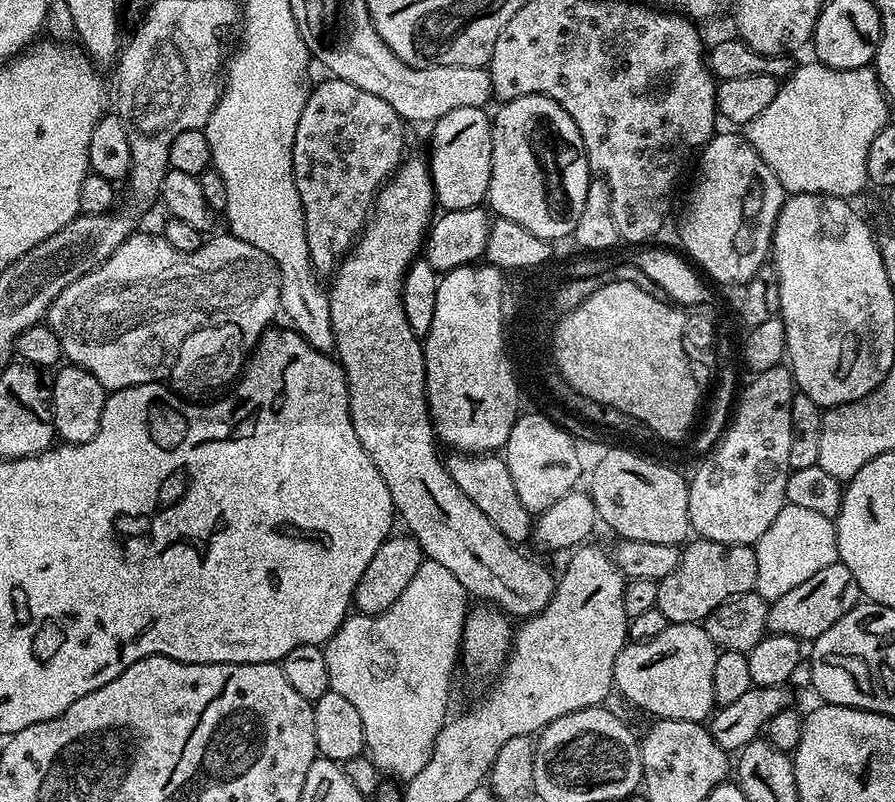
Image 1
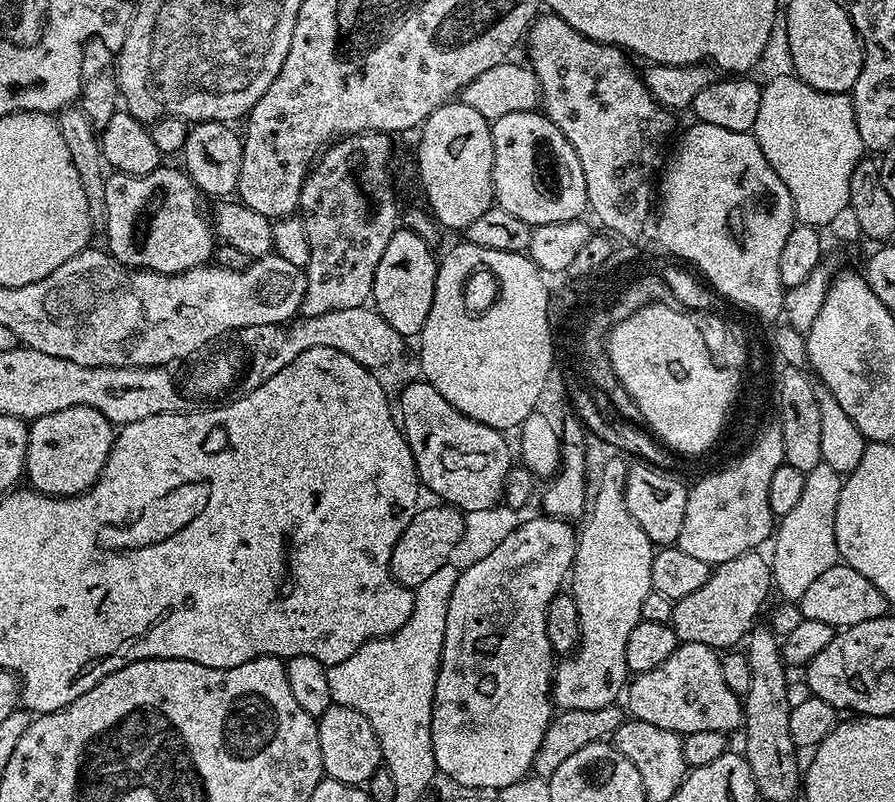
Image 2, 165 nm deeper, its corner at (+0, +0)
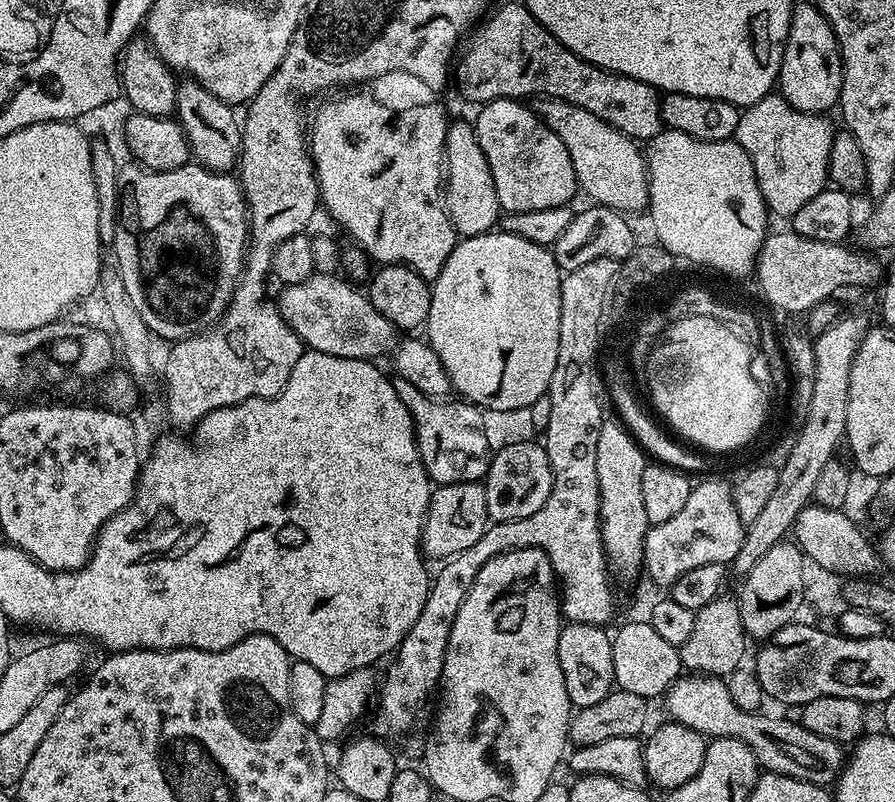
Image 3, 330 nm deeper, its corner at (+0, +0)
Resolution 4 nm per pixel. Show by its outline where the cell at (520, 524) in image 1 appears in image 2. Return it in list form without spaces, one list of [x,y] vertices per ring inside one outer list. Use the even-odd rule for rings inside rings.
[[[416,378],[413,384],[401,390],[398,412],[416,463],[416,475],[421,485],[436,495],[437,501],[463,513],[495,508],[501,503],[504,483],[514,467],[513,449],[512,452],[508,449],[508,440],[504,437],[507,435],[501,429],[466,418],[423,378]]]

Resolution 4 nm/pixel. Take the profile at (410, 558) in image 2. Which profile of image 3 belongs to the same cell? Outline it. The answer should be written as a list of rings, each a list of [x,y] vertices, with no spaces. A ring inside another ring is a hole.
[[[471,480],[433,487],[428,503],[428,517],[424,519],[424,528],[420,531],[423,555],[428,558],[433,556],[436,562],[443,562],[450,556],[462,554],[462,550],[474,546],[474,542],[482,538],[489,523],[483,483]]]

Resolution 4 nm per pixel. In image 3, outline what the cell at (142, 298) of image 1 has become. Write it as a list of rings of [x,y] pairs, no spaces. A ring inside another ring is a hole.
[[[314,274],[301,284],[281,287],[278,307],[282,318],[311,351],[338,358],[375,361],[376,356],[393,347],[398,336],[397,329],[386,318],[382,318],[378,310],[374,310],[372,301],[361,289],[360,292],[356,289],[359,287],[355,283],[344,278],[339,280],[338,277],[336,274]]]

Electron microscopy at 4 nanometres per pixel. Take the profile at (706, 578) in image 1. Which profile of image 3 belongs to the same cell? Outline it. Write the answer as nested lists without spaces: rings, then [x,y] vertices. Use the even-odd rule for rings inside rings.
[[[721,594],[706,602],[696,612],[694,631],[685,644],[680,645],[680,662],[689,673],[727,678],[734,669],[741,667],[744,660],[746,633],[742,626],[740,601]]]

